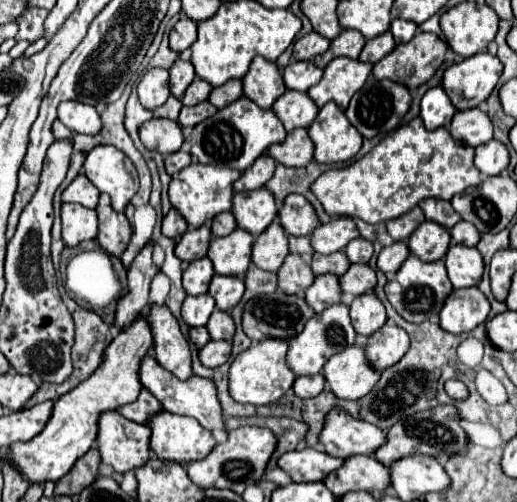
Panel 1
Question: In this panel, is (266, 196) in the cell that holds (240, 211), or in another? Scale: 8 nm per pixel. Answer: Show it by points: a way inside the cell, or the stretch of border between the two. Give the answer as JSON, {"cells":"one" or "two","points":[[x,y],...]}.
{"cells":"one","points":[[244,207]]}

